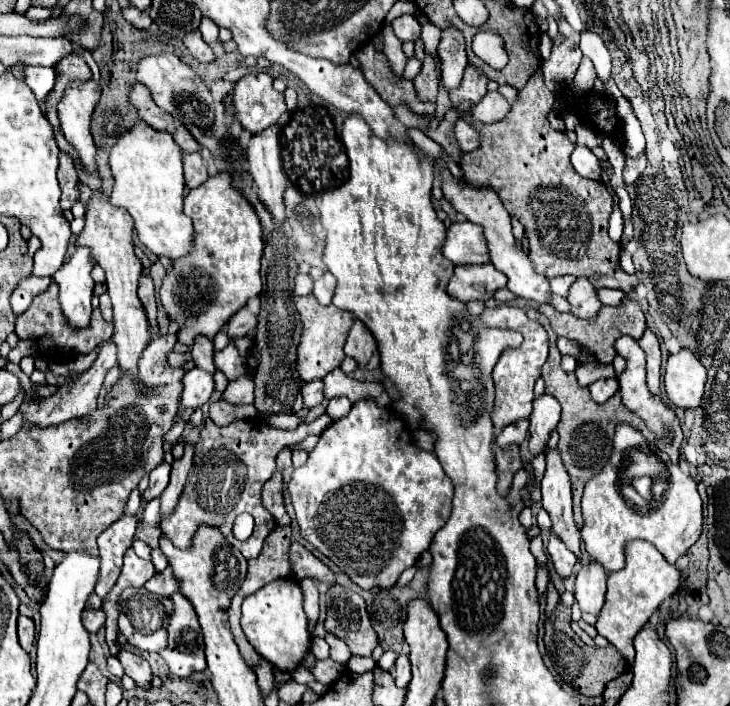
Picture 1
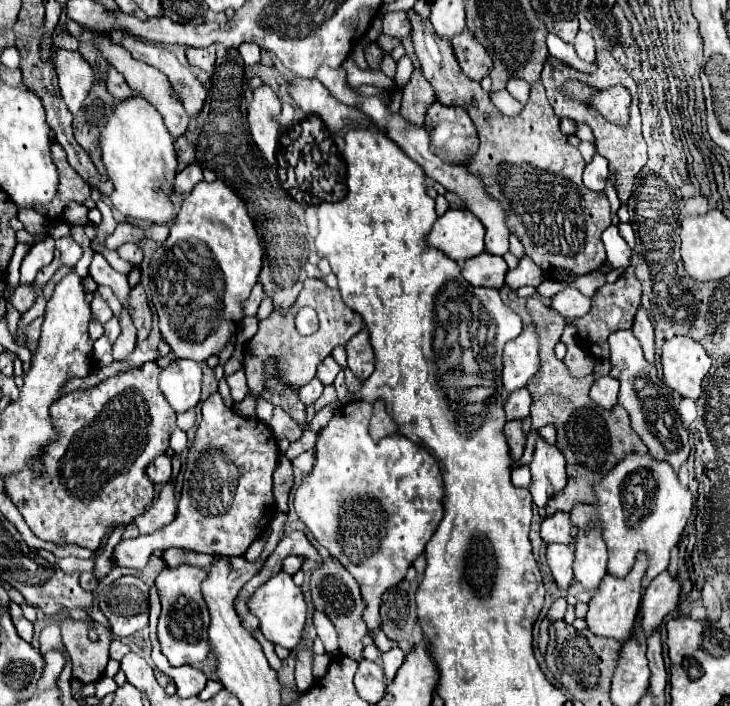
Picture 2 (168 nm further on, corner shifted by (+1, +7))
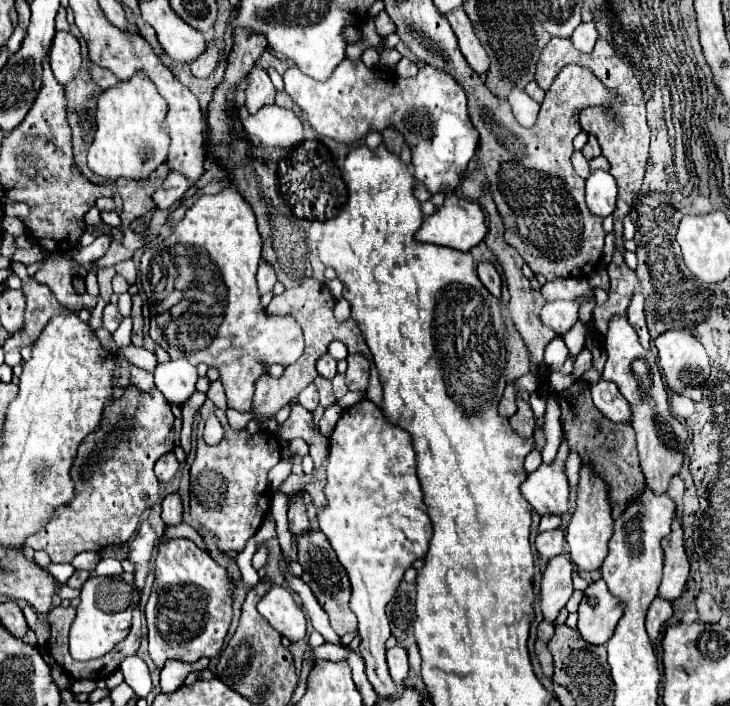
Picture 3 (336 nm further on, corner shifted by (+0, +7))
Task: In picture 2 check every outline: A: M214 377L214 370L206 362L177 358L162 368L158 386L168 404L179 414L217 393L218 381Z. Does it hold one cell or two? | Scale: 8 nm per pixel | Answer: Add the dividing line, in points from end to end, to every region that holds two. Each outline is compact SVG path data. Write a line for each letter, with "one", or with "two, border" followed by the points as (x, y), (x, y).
A: two, border (201, 362), (202, 377), (199, 402)

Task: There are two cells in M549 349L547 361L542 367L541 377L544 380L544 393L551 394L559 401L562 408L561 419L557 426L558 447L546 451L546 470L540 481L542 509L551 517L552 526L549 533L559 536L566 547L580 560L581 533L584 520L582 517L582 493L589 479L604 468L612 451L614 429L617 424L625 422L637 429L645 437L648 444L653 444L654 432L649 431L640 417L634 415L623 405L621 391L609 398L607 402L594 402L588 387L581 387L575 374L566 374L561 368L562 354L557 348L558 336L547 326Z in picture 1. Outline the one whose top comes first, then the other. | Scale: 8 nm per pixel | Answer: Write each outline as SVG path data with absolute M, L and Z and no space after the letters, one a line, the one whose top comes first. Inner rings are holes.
M547 326L544 330L547 330L549 339L548 357L541 373L545 384L544 393L554 396L562 408L561 419L556 429L556 432L558 432L558 450L561 451L565 469L570 476L574 522L577 525L577 529L582 529L584 524L581 506L582 493L587 481L598 474L604 468L606 462L609 461L616 425L625 422L633 426L633 429L637 429L642 433L648 444L653 444L654 432L649 431L643 419L634 415L623 405L621 391L617 391L616 395L609 398L607 402L601 404L594 402L588 387L581 387L574 373L566 374L562 370L562 354L557 348L558 336L553 333L551 326Z
M558 447L546 451L546 470L540 481L542 509L551 517L549 533L559 536L580 560L581 533L574 522L572 487Z

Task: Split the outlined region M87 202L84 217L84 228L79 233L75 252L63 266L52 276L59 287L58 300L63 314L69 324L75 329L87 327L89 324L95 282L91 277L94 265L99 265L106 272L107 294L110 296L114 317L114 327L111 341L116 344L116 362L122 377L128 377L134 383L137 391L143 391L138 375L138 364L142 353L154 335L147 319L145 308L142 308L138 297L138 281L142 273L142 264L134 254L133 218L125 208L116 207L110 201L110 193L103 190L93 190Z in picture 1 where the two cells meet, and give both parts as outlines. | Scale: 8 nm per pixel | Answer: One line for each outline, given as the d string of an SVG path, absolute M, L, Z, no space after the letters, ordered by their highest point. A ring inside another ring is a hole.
M93 190L87 202L84 217L84 228L79 233L76 245L89 247L96 265L106 272L107 294L110 296L114 317L114 327L111 341L116 344L116 362L122 377L128 377L134 383L137 391L143 391L138 375L138 364L142 353L154 335L147 319L145 308L142 308L138 297L138 281L142 273L142 264L134 254L133 218L125 208L116 207L110 201L110 193L103 190Z
M76 245L75 252L52 276L59 287L58 300L63 314L75 329L89 324L95 282L91 277L95 261L89 247Z

